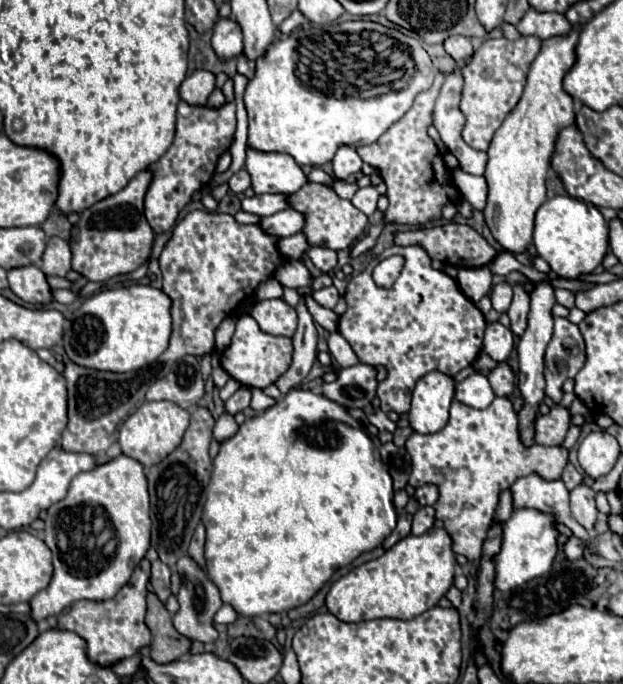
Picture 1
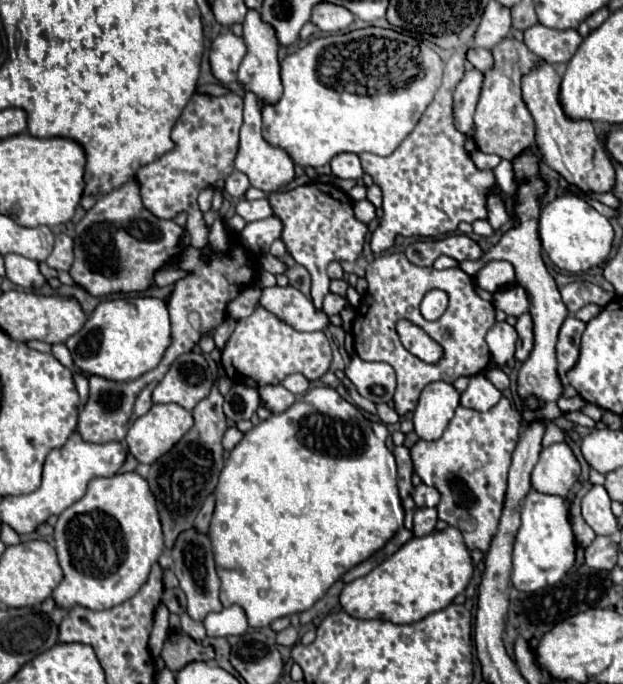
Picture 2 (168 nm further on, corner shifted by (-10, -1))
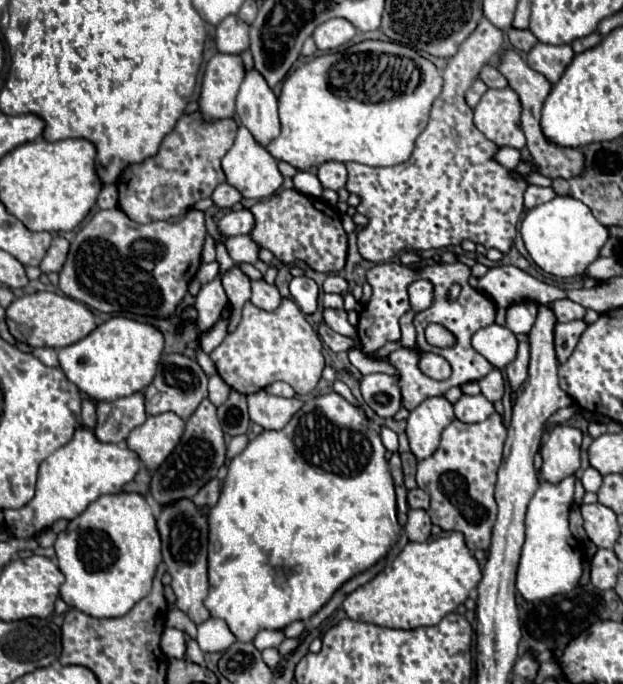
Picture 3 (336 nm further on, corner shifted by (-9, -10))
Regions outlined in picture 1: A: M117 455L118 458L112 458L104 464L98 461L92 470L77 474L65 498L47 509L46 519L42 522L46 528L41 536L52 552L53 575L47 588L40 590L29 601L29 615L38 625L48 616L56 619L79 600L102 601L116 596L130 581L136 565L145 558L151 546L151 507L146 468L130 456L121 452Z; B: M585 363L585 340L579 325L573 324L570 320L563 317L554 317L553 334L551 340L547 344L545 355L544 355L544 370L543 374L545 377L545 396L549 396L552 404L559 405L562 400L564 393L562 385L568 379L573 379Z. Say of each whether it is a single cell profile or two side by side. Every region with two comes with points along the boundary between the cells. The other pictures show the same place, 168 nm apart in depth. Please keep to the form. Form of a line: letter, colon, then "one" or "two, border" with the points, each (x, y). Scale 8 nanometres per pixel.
A: one
B: one

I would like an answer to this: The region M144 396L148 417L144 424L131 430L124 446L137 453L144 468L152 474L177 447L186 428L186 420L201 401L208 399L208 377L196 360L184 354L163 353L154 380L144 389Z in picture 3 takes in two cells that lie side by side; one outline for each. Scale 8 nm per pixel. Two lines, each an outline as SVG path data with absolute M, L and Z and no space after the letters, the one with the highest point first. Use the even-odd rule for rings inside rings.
M163 353L154 380L144 389L144 396L147 415L174 412L186 421L201 401L208 399L208 377L196 360L191 360L184 354Z
M174 412L148 415L144 424L128 434L124 446L137 453L142 465L152 474L180 442L186 421Z

